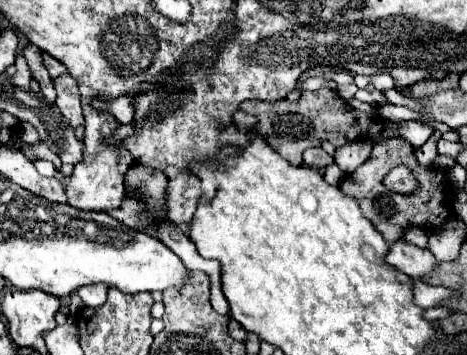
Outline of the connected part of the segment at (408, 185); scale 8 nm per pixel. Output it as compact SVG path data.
M396 166L386 174L384 186L388 191L398 192L398 194L410 194L410 192L416 192L418 180L416 180L414 172L408 166Z

